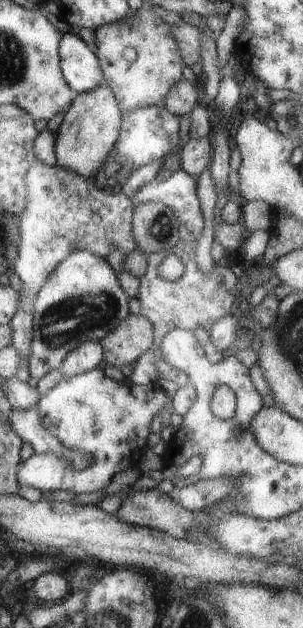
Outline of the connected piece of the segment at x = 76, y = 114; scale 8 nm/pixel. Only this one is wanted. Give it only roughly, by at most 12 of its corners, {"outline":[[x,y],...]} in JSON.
{"outline":[[104,81],[73,95],[55,131],[54,164],[93,178],[120,115]]}

